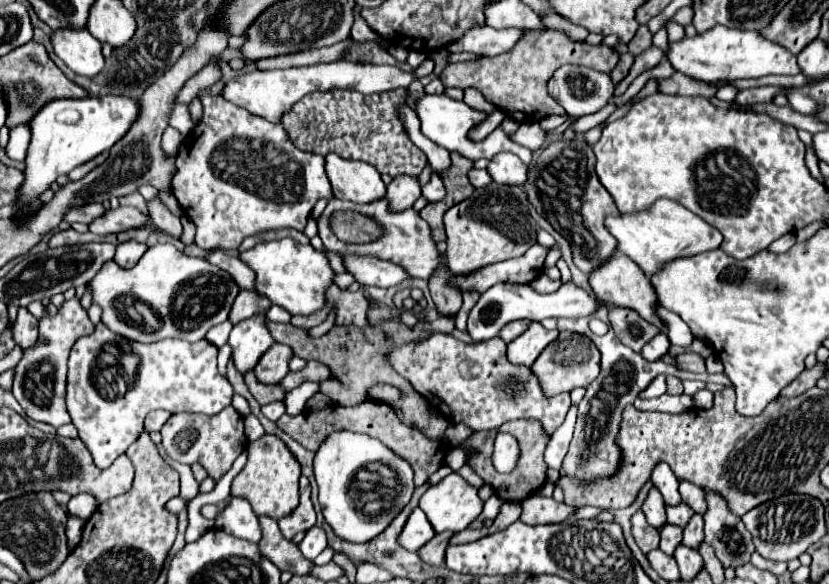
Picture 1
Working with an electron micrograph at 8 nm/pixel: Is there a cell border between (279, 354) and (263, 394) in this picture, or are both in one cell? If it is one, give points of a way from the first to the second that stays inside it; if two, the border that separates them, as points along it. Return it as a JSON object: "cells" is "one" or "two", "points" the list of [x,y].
{"cells":"two","points":[[253,371],[255,373],[255,378],[264,385],[280,384]]}

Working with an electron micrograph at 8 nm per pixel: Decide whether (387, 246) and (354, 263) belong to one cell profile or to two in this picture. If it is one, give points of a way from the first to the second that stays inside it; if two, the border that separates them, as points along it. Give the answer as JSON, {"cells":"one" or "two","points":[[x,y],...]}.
{"cells":"two","points":[[342,257],[346,257],[350,253],[373,255],[381,260],[388,260],[389,262],[394,262],[397,266],[402,266],[410,278]]}

